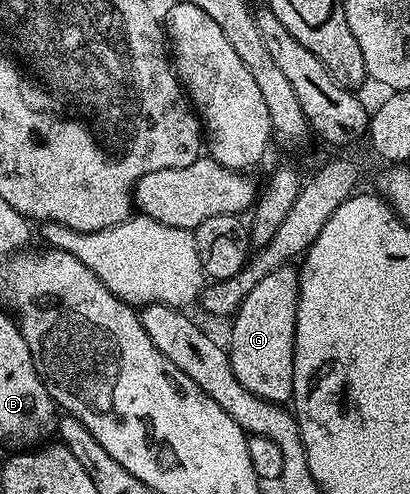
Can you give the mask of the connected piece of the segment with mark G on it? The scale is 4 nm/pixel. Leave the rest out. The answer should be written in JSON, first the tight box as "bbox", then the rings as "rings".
{"bbox":[228,265,298,405],"rings":[[[285,265],[272,269],[264,281],[259,281],[252,288],[252,293],[244,297],[237,311],[232,316],[234,324],[230,327],[230,343],[228,354],[232,373],[236,373],[236,381],[261,399],[283,405],[291,402],[294,394],[294,338],[296,337],[296,309],[298,308],[298,271],[293,266]]]}

